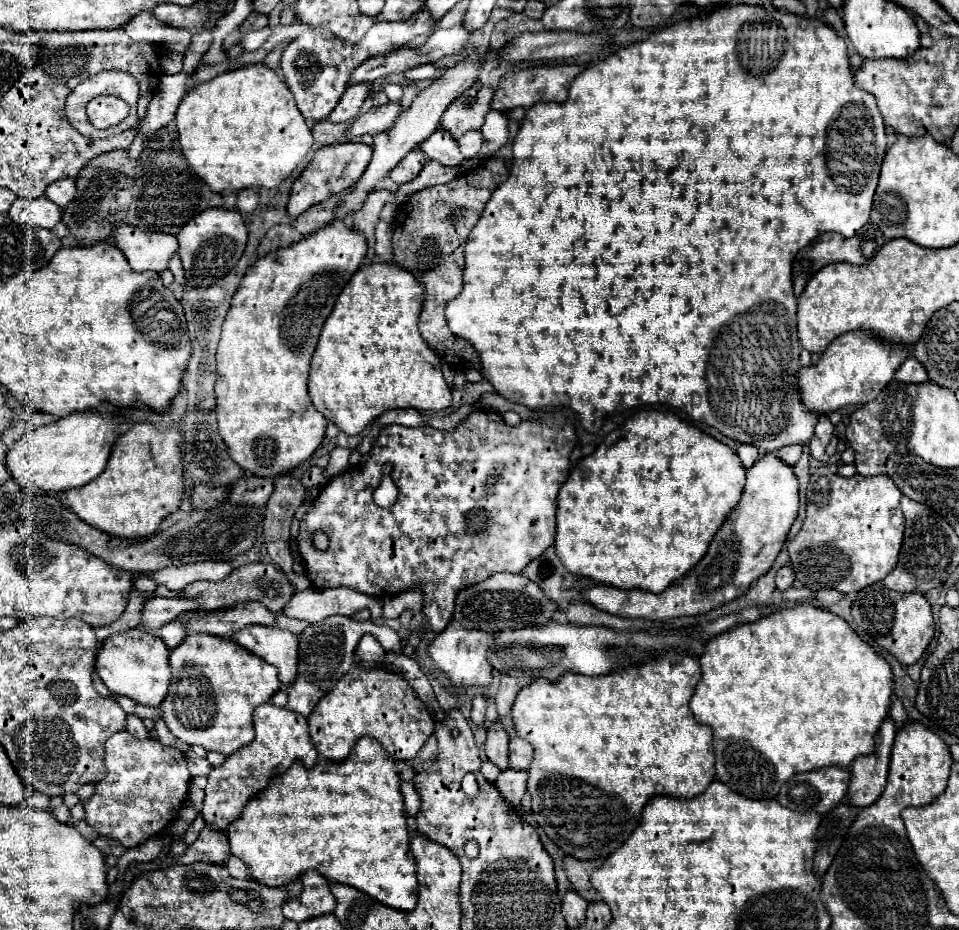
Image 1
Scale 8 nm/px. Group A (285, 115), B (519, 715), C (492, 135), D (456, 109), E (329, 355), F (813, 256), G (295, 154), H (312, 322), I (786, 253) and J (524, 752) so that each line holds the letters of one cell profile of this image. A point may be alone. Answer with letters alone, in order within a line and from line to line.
A G
B
C
D
E
F
H
I
J

